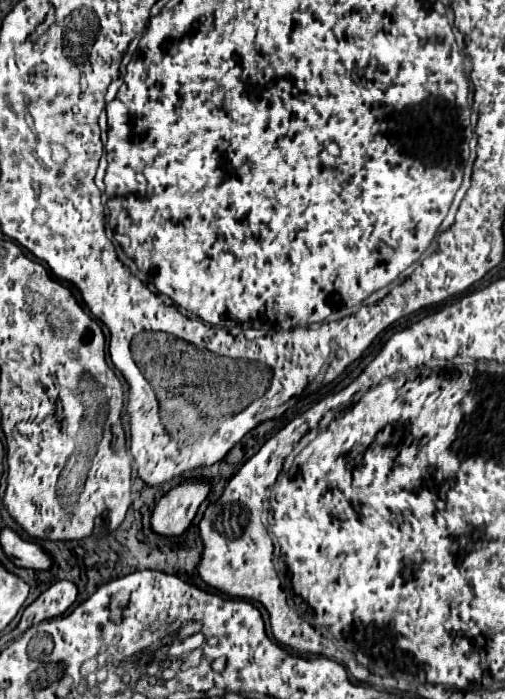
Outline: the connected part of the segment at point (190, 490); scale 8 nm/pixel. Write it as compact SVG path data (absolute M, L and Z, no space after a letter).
M185 481L161 497L153 515L151 529L161 537L181 535L193 521L199 505L207 499L209 485L205 481Z

